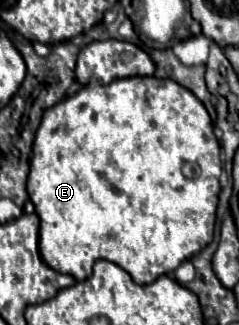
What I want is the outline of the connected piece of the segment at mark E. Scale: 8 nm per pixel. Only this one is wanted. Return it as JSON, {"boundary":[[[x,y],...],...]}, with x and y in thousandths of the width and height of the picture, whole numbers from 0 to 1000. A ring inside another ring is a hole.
{"boundary":[[[527,237],[485,243],[460,262],[418,268],[343,268],[318,292],[276,298],[268,311],[234,317],[184,348],[184,366],[151,403],[134,495],[126,495],[126,538],[117,538],[117,600],[151,637],[151,662],[167,668],[167,717],[159,717],[159,766],[176,797],[243,840],[301,846],[318,865],[351,865],[385,846],[385,815],[410,797],[452,797],[502,815],[561,871],[611,877],[653,865],[669,846],[720,840],[762,803],[795,797],[828,772],[845,772],[887,742],[895,680],[904,680],[904,631],[912,631],[912,551],[929,532],[921,495],[921,446],[895,422],[887,366],[862,329],[820,305],[812,286],[787,286],[736,249],[669,249],[653,237]],[[795,508],[795,538],[770,538],[770,514]]]}

